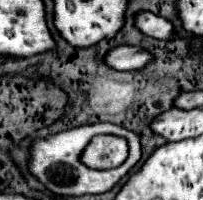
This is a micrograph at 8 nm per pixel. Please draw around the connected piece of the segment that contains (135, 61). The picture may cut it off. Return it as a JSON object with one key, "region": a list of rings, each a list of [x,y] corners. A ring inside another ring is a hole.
{"region":[[[121,45],[121,47],[111,49],[109,55],[105,57],[105,61],[107,61],[107,65],[111,65],[113,69],[119,69],[119,71],[139,71],[153,61],[153,55],[141,47]]]}

